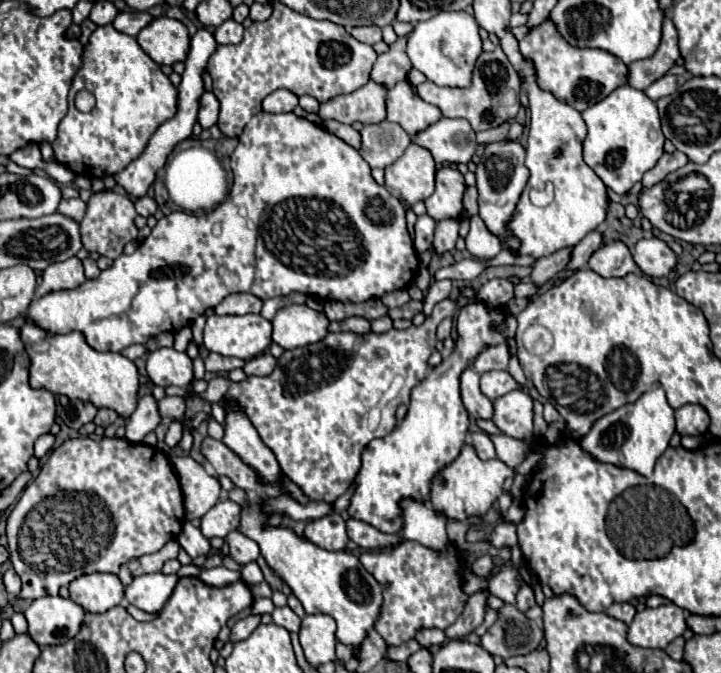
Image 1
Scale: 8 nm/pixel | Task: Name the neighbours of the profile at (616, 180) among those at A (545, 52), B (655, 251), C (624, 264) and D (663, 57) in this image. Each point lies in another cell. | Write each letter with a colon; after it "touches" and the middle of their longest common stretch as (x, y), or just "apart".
A: touches (605, 97)
B: apart
C: apart
D: touches (635, 88)

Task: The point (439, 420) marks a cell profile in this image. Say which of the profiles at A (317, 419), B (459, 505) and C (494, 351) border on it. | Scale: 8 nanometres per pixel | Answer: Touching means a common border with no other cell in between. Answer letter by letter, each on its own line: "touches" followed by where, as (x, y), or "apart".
A: touches (366, 447)
B: touches (444, 468)
C: touches (483, 347)

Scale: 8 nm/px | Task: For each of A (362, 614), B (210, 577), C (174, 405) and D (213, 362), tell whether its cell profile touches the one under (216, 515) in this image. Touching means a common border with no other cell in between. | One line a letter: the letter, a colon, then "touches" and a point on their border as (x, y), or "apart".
A: touches (240, 519)
B: apart
C: apart
D: apart

